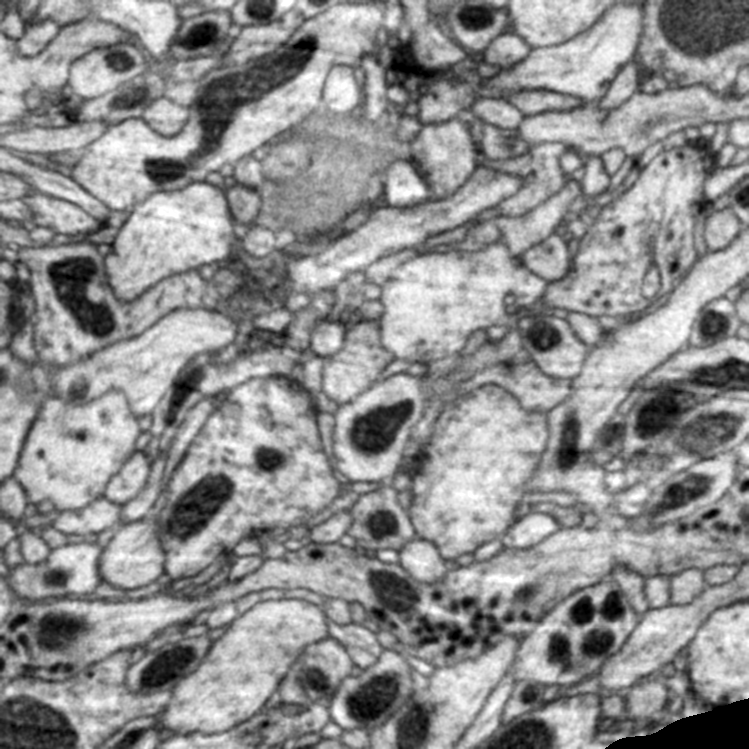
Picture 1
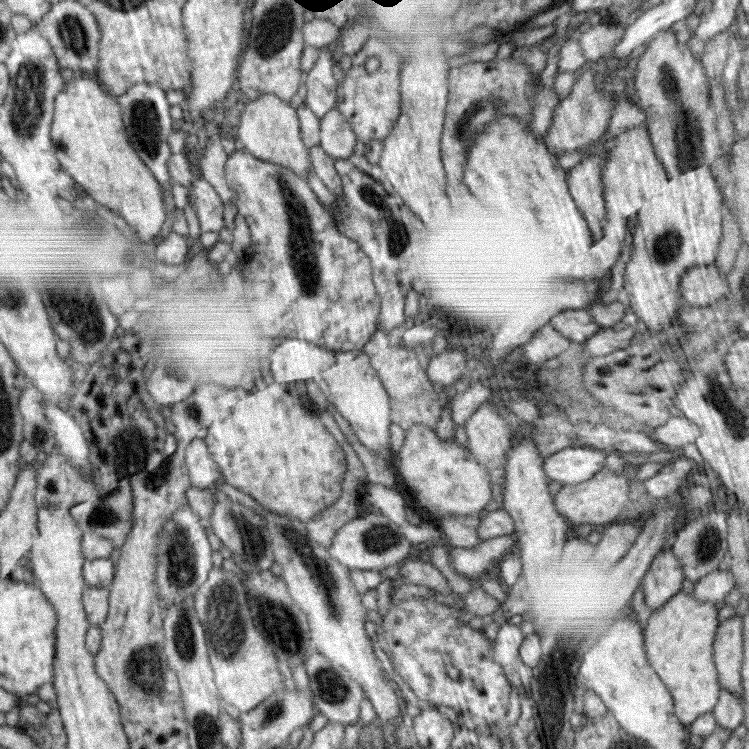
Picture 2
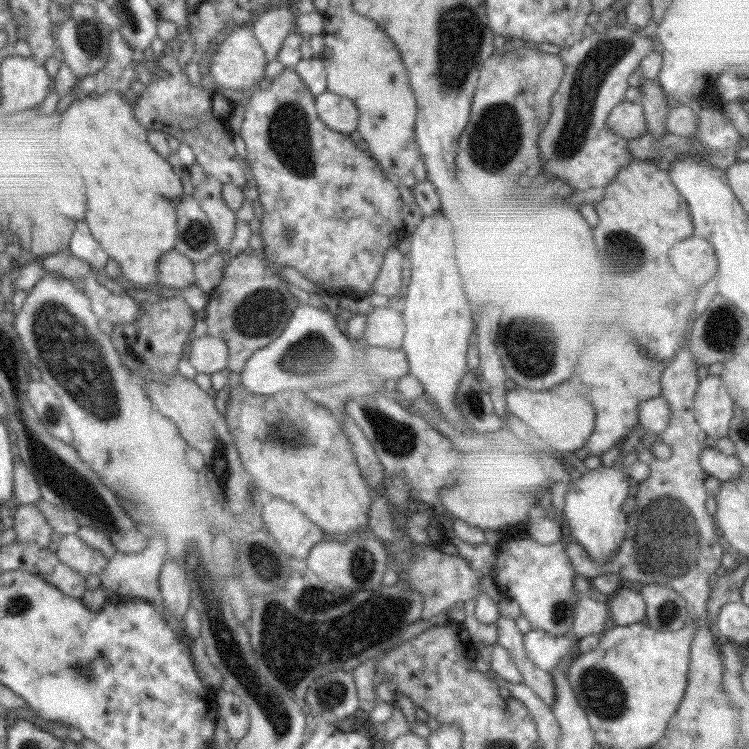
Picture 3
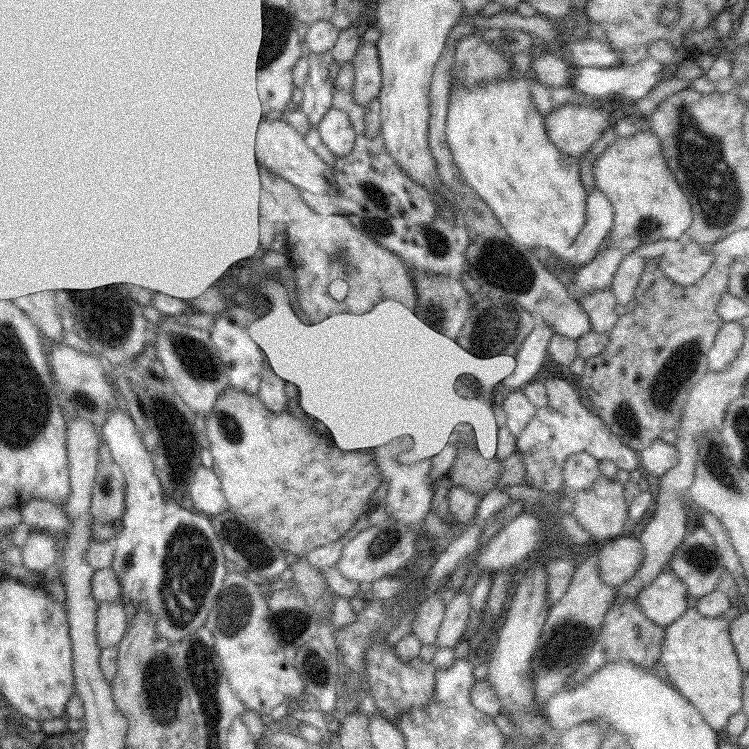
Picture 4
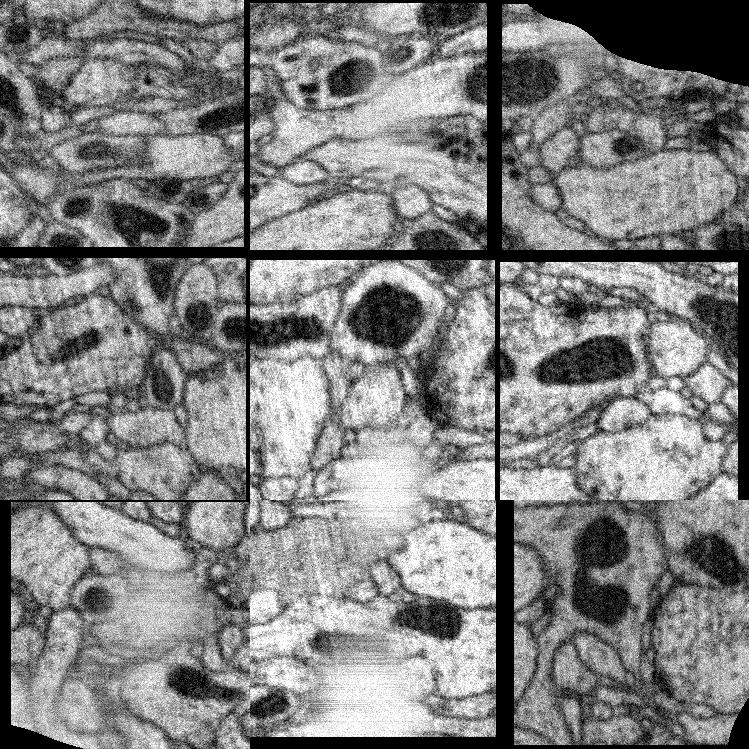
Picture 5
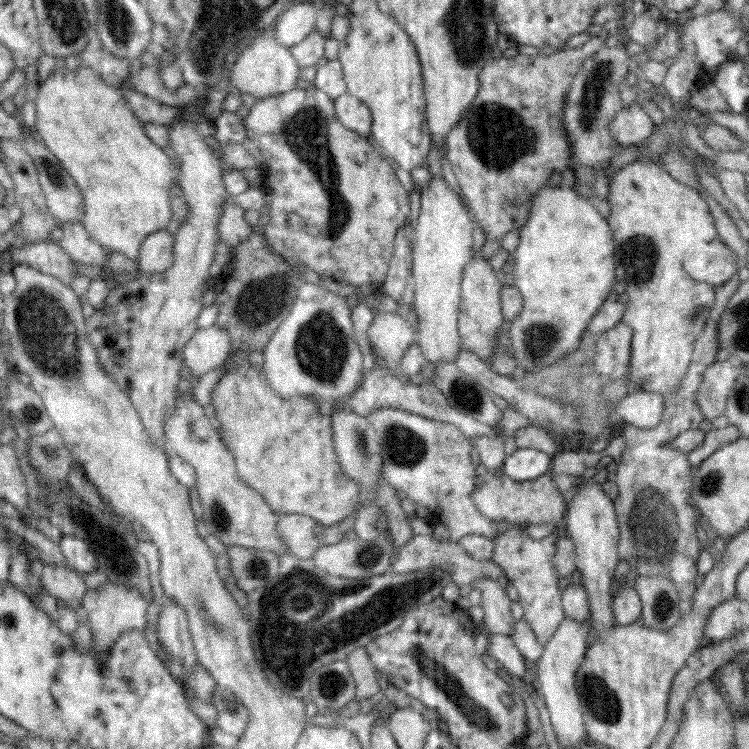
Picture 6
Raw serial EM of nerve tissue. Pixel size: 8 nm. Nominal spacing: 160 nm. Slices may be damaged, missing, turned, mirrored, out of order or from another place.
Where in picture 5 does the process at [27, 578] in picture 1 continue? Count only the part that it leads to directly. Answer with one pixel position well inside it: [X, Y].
[706, 383]

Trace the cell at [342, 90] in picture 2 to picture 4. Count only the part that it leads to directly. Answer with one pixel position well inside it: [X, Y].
[368, 80]

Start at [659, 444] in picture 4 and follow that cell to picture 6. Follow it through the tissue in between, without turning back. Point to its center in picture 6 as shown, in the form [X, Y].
[645, 409]

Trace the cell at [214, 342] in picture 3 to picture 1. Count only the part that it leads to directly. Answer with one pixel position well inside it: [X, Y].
[422, 560]

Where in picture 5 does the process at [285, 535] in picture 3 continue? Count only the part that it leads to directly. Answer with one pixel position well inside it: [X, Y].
[229, 266]

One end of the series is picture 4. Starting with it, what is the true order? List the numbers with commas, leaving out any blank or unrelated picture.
4, 2, 1, 5, 6, 3

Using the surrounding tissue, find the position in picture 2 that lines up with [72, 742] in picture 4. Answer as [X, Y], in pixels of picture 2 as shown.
[52, 722]

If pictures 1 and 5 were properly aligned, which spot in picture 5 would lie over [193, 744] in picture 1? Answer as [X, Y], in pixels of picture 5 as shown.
[739, 161]

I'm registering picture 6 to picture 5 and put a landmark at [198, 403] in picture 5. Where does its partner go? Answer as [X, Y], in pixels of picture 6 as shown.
[445, 536]

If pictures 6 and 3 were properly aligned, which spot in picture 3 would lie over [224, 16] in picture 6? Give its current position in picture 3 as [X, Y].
[217, 21]

